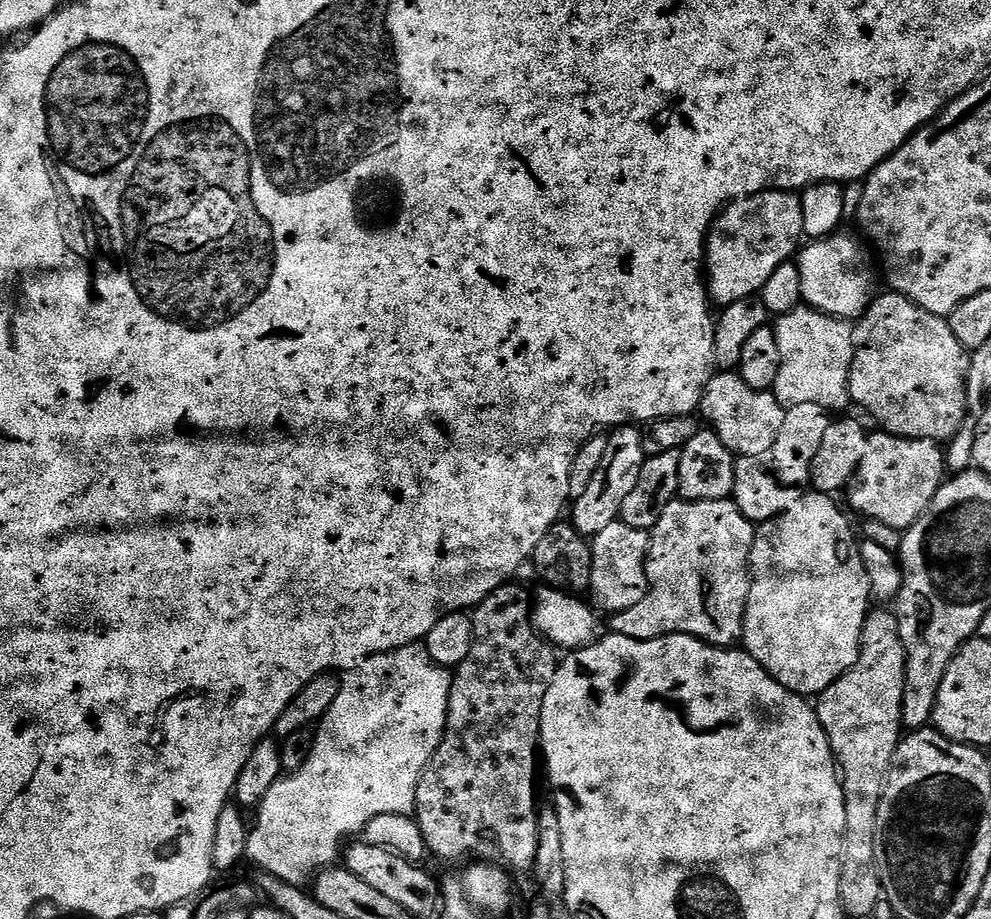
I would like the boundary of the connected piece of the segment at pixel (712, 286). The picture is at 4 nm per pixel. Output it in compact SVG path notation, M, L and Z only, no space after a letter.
M765 190L733 200L708 230L706 280L711 299L727 306L757 295L770 282L770 274L793 259L804 239L804 202L795 191Z

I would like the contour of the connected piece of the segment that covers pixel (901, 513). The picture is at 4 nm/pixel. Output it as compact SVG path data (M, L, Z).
M891 434L881 435L877 444L868 449L866 458L862 458L862 466L857 470L854 483L851 485L852 508L861 512L861 517L886 522L886 526L907 530L912 527L919 516L928 511L934 494L946 479L946 452L935 440L910 440Z

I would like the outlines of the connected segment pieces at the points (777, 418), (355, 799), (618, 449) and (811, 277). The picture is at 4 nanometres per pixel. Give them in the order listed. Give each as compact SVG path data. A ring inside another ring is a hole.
M720 374L713 375L712 381L704 391L702 405L703 419L709 420L711 427L726 442L726 446L737 457L766 454L774 446L778 434L782 430L782 422L786 415L785 405L775 395L756 392L739 374L728 374L723 380ZM749 408L752 413L744 412ZM764 412L764 413L763 413Z
M419 643L408 644L404 648L395 648L392 652L379 652L366 657L355 668L347 669L340 680L338 698L334 698L334 706L330 706L330 710L315 729L314 750L310 750L310 758L306 758L306 766L302 766L296 772L281 775L280 779L274 782L274 786L270 786L270 790L266 790L263 800L260 801L258 811L255 813L255 815L257 814L256 825L254 823L251 825L248 834L247 859L249 861L252 859L254 863L258 864L256 866L259 869L277 875L280 879L304 882L302 880L307 876L308 879L315 877L321 868L335 865L339 861L336 860L339 856L341 859L342 849L345 845L353 838L359 837L363 833L364 827L374 818L378 818L378 814L415 813L416 791L420 785L420 779L424 777L425 770L432 763L432 756L443 742L445 732L448 731L448 703L452 693L452 677L453 673L443 665L436 664L428 653L427 647L421 646Z
M620 426L611 433L606 458L594 474L590 486L586 486L586 494L575 497L570 508L570 520L586 538L596 536L606 526L620 520L622 502L630 495L630 490L638 486L638 474L642 474L642 466L646 459L646 440L636 426ZM576 504L576 505L575 505ZM572 512L572 516L571 516Z
M840 230L825 240L814 240L803 245L798 263L803 276L803 303L807 307L817 308L828 316L839 317L840 320L856 322L872 305L878 295L878 264L877 261L876 264L872 261L873 249L857 236L847 236L844 230Z

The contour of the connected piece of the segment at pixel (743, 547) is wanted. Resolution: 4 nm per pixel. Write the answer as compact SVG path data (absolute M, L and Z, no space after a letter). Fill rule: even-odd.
M677 498L672 500L670 506L666 506L666 514L662 514L662 518L650 532L651 544L648 550L648 583L650 587L646 598L642 598L642 602L638 602L638 606L630 606L630 610L615 613L611 617L611 631L615 635L634 638L635 640L653 640L659 636L697 636L699 640L717 646L739 645L744 635L744 616L748 613L750 561L757 529L757 525L755 523L751 524L748 520L751 520L749 513L742 511L740 505L732 498L726 500L685 500Z

